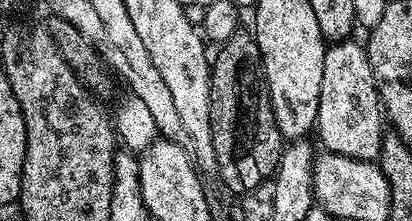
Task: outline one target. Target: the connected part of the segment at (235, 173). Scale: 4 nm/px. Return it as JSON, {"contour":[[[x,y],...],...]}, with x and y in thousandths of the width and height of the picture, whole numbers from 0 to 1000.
{"contour":[[[580,131],[532,199],[512,290],[515,471],[510,566],[519,620],[524,774],[534,810],[570,873],[617,855],[617,837],[658,814],[680,747],[680,697],[694,633],[675,588],[665,493],[641,344],[636,240],[609,136]]]}

